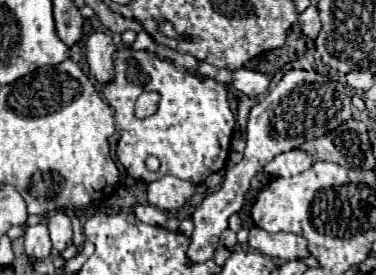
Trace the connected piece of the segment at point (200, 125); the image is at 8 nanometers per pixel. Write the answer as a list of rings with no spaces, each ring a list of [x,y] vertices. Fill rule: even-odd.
[[[121,48],[115,52],[113,64],[115,78],[113,82],[103,84],[101,94],[115,112],[115,128],[121,130],[117,158],[129,176],[149,184],[171,174],[191,184],[201,184],[209,174],[219,172],[225,166],[236,118],[229,110],[227,88],[223,84],[211,78],[199,78],[187,70],[177,70],[173,64],[145,50]],[[143,92],[157,92],[161,100],[155,114],[137,118],[135,102]],[[147,156],[157,156],[161,160],[157,172],[147,170]]]

